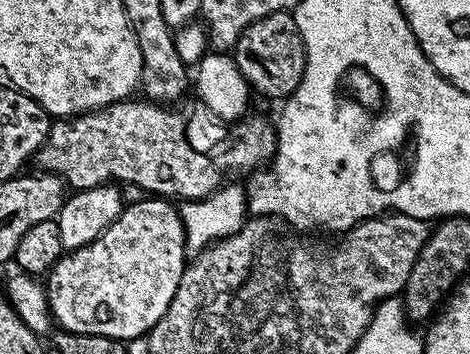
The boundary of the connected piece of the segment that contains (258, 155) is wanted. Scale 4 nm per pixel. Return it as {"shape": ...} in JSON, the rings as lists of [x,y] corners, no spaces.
{"shape":[[[146,99],[135,100],[118,101],[104,109],[93,109],[90,113],[52,120],[47,139],[37,154],[38,168],[44,173],[53,173],[60,177],[75,191],[122,183],[124,186],[136,185],[147,192],[144,194],[158,195],[163,199],[179,197],[178,199],[183,201],[196,201],[199,197],[207,197],[220,188],[224,184],[223,176],[226,173],[254,174],[275,156],[277,129],[272,122],[270,125],[263,117],[252,116],[244,120],[241,127],[219,127],[223,129],[217,130],[216,133],[211,129],[203,129],[199,137],[194,137],[194,127],[187,122],[186,115],[178,113],[175,107]]]}

